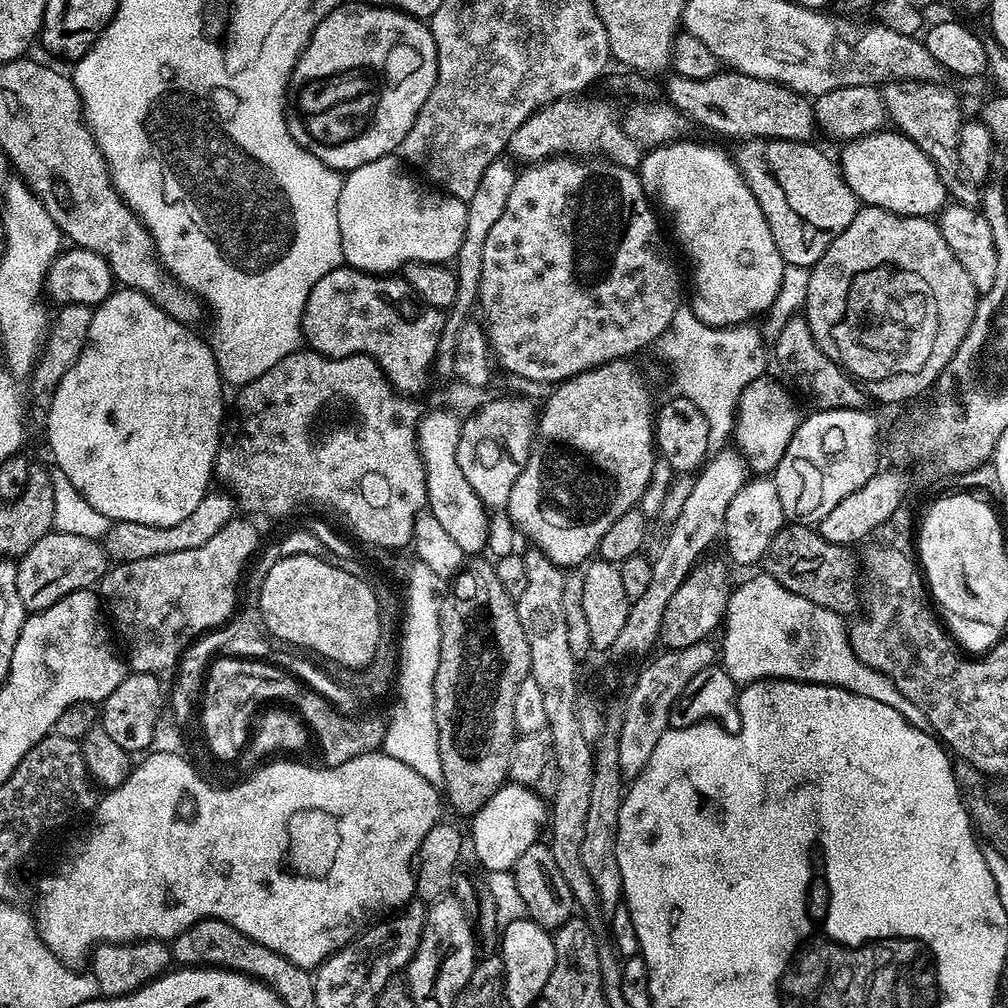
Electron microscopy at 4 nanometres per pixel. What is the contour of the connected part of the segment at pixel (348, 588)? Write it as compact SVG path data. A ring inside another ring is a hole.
M284 556L281 560L269 563L267 565L268 573L264 576L264 581L260 584L260 607L258 613L260 614L263 625L269 633L284 638L290 644L297 644L309 653L317 652L320 656L325 656L328 660L333 660L336 664L341 664L344 668L357 668L363 670L367 668L375 656L375 651L378 647L379 638L379 620L382 615L381 601L376 598L375 592L372 589L371 583L367 579L365 581L360 576L355 576L355 571L352 570L338 570L335 566L329 566L327 562L322 562L313 556Z

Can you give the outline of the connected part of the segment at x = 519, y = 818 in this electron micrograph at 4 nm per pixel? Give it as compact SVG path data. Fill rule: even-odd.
M511 782L505 783L504 787L497 790L491 798L488 799L487 802L480 809L476 811L475 816L471 817L470 824L472 824L472 840L470 836L470 844L472 844L476 848L488 848L484 852L484 856L488 859L488 868L491 871L509 871L515 869L516 863L518 862L518 858L522 858L522 854L526 854L526 850L530 850L530 846L534 843L537 843L541 839L540 831L545 831L546 825L550 820L550 808L546 803L545 797L539 796L537 792L531 792L528 788L523 788L521 784L513 784Z

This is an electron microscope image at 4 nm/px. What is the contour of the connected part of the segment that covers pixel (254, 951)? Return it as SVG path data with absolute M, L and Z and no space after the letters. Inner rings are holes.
M199 920L194 926L190 926L182 934L178 934L170 941L172 959L180 966L211 966L213 968L227 968L234 972L240 972L244 976L253 976L260 980L282 1002L289 1006L296 1006L301 1000L308 1006L315 1005L313 973L302 966L294 966L290 958L254 942L246 934L234 930L221 920Z

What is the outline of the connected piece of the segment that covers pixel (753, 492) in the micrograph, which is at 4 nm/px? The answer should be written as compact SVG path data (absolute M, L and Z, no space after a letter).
M749 479L731 499L730 506L726 507L722 543L724 542L724 548L728 551L727 559L733 565L734 563L759 565L770 542L774 542L774 538L785 523L782 502L778 502L778 486L775 479Z

